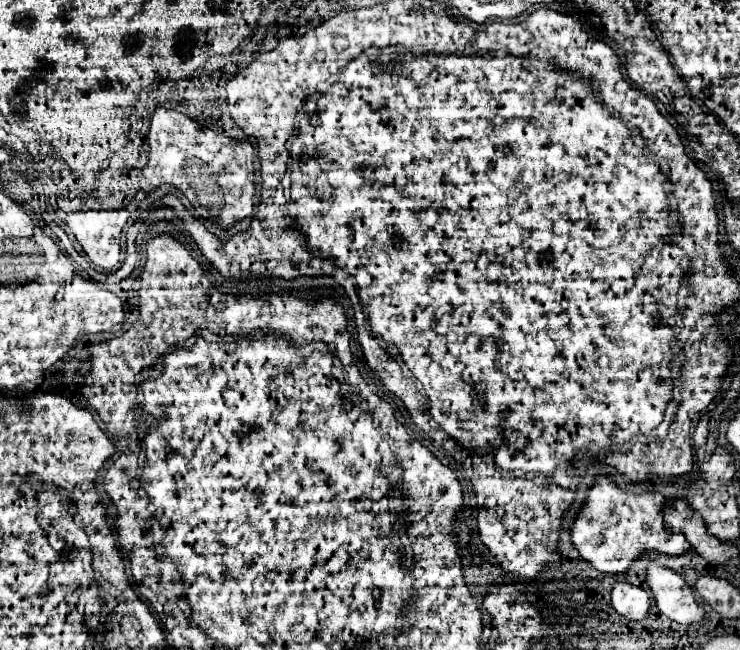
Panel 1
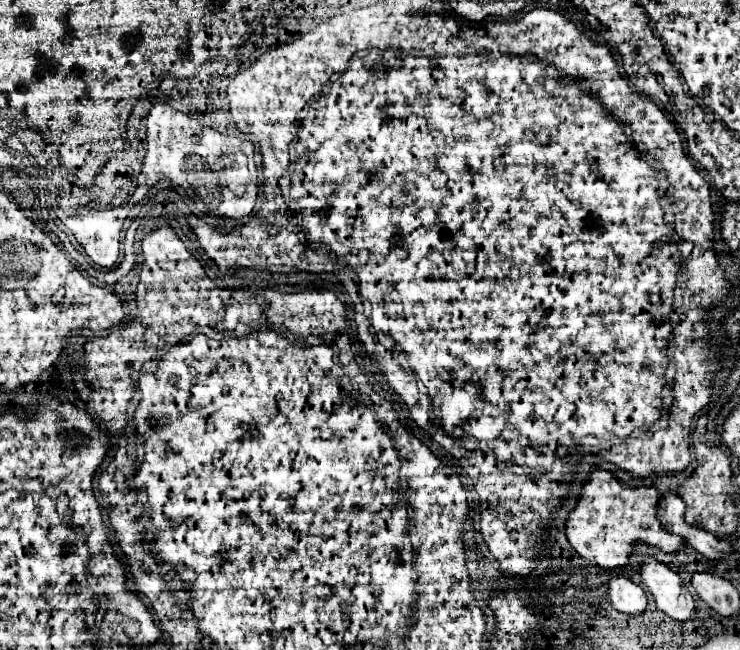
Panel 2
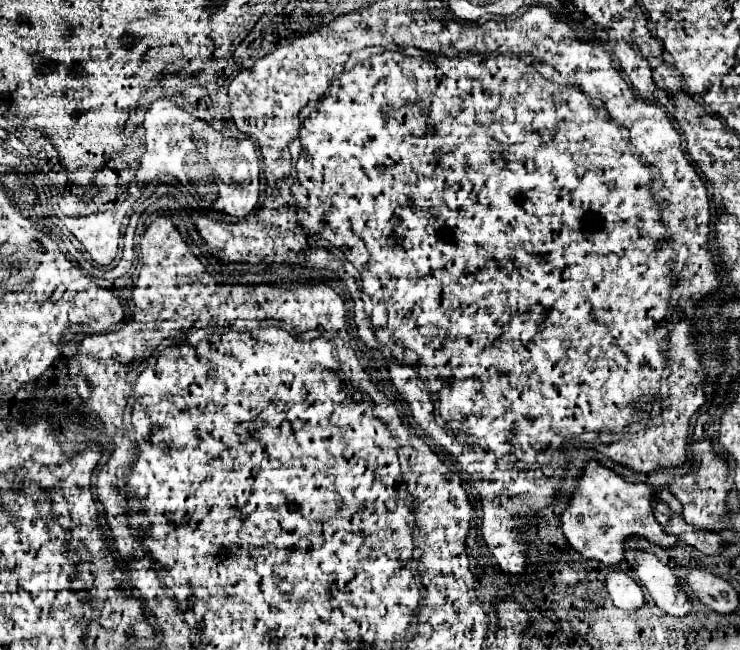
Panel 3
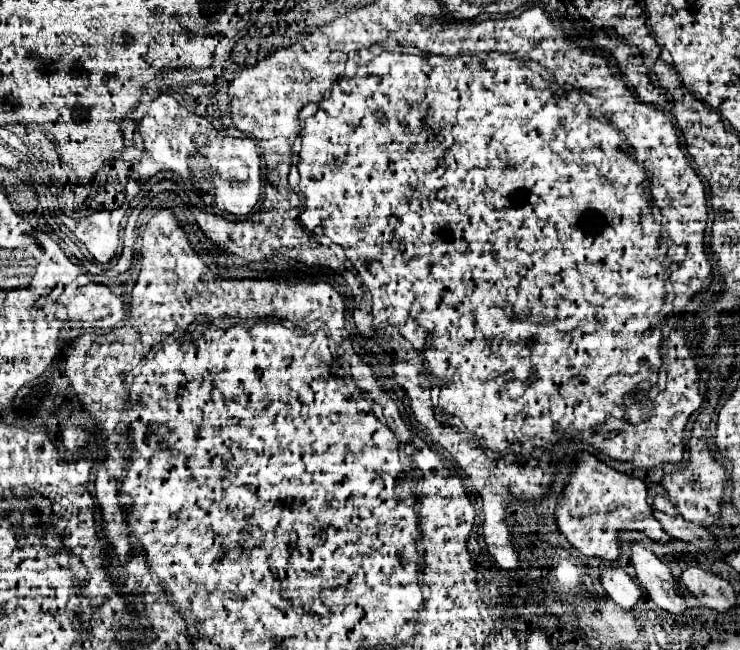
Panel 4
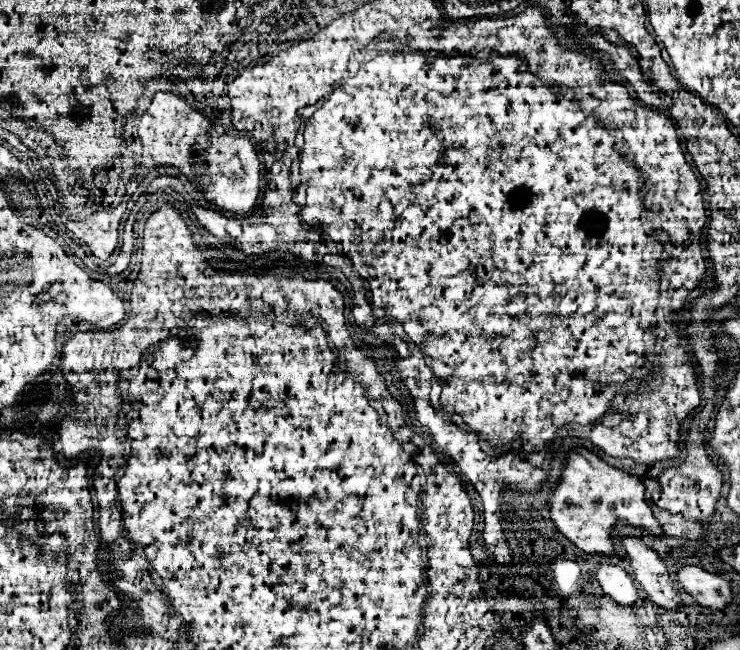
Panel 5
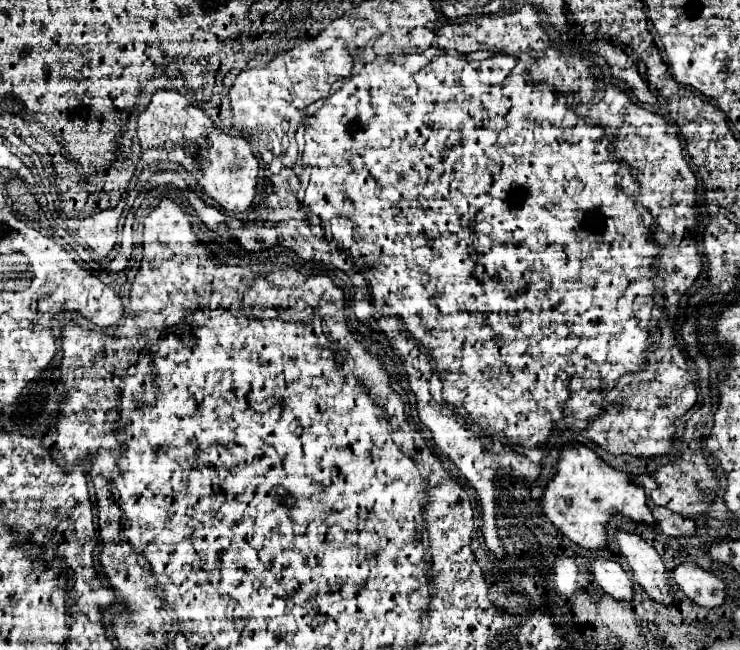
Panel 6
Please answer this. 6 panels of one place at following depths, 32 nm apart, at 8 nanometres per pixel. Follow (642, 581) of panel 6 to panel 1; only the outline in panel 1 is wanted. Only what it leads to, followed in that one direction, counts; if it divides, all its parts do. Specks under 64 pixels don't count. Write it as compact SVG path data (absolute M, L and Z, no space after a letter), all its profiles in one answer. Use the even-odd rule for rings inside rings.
M648 566L644 584L654 594L658 610L678 624L698 624L706 614L698 606L694 592L684 578L664 566Z

